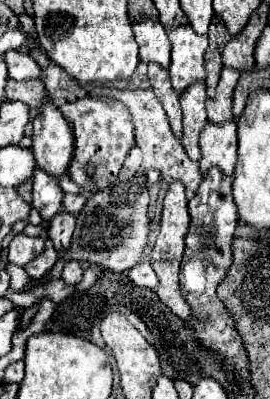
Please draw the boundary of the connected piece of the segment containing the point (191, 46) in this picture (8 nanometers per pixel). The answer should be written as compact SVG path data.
M190 24L176 26L168 30L168 38L172 42L172 60L170 60L170 76L172 86L178 94L190 84L204 80L204 52L208 48L208 38L194 32Z

